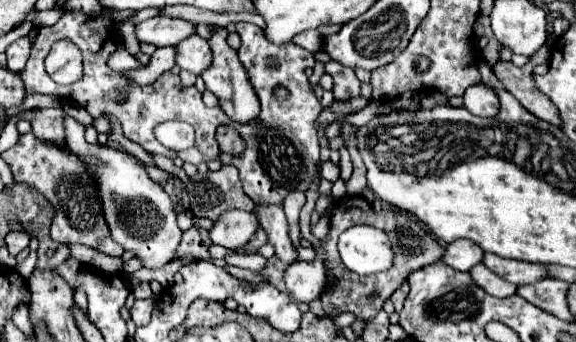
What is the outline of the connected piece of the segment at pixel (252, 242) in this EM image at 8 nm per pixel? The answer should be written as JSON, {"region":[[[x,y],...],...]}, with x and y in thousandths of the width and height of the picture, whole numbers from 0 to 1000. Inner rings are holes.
{"region":[[[450,664],[450,670],[443,675],[443,687],[439,687],[422,722],[411,722],[408,734],[418,740],[418,746],[436,746],[436,740],[446,740],[446,728],[450,728],[453,716],[460,716],[460,711],[464,711],[464,681],[457,675],[457,664]]]}

